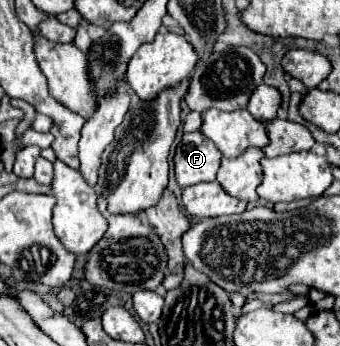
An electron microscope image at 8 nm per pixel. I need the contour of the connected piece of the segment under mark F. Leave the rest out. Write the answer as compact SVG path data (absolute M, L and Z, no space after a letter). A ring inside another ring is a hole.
M198 130L186 132L174 156L174 172L176 172L178 184L186 188L198 182L216 180L220 160L222 160L222 154L218 152L218 148L210 138L202 136L202 132Z

